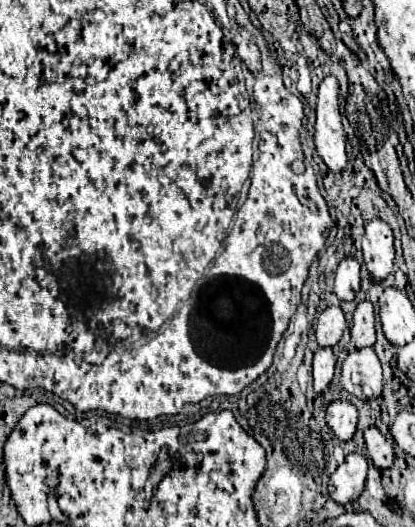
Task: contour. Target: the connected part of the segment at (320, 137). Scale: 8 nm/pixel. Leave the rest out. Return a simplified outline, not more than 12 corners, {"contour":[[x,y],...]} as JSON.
{"contour":[[338,81],[318,89],[314,143],[332,173],[346,169]]}

